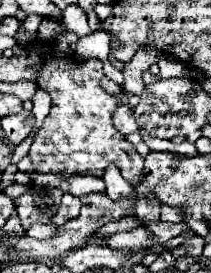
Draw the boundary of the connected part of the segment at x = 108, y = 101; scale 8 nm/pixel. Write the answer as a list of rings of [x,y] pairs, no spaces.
[[[35,33],[33,37],[33,45],[41,49],[43,55],[37,85],[51,95],[51,111],[29,149],[35,171],[57,175],[83,173],[101,177],[105,167],[109,163],[115,163],[129,183],[141,181],[143,157],[135,151],[135,145],[131,145],[125,135],[121,135],[113,125],[113,113],[117,105],[121,105],[121,101],[101,87],[101,81],[105,79],[101,67],[103,63],[99,59],[79,61],[71,55],[55,57],[51,55],[53,43],[43,41],[39,33]]]

